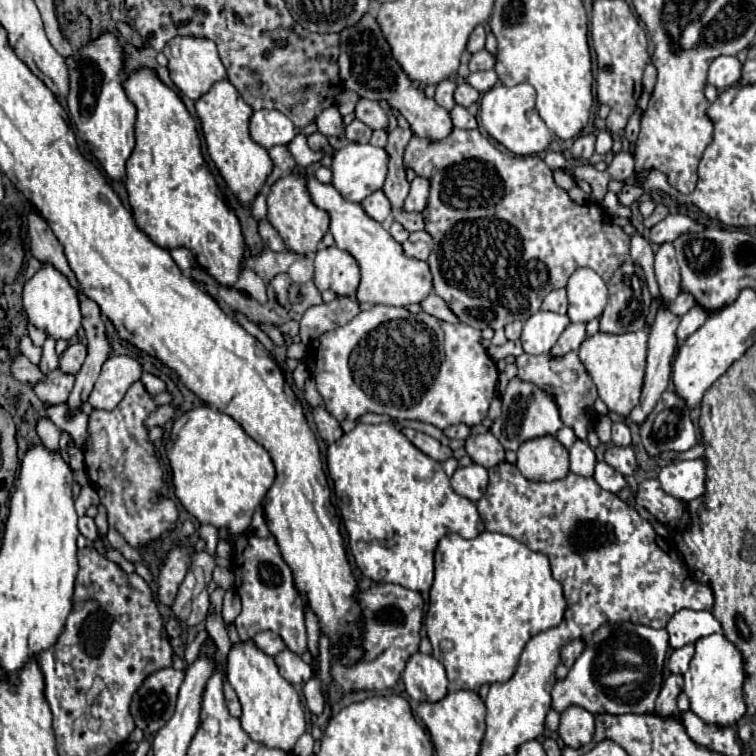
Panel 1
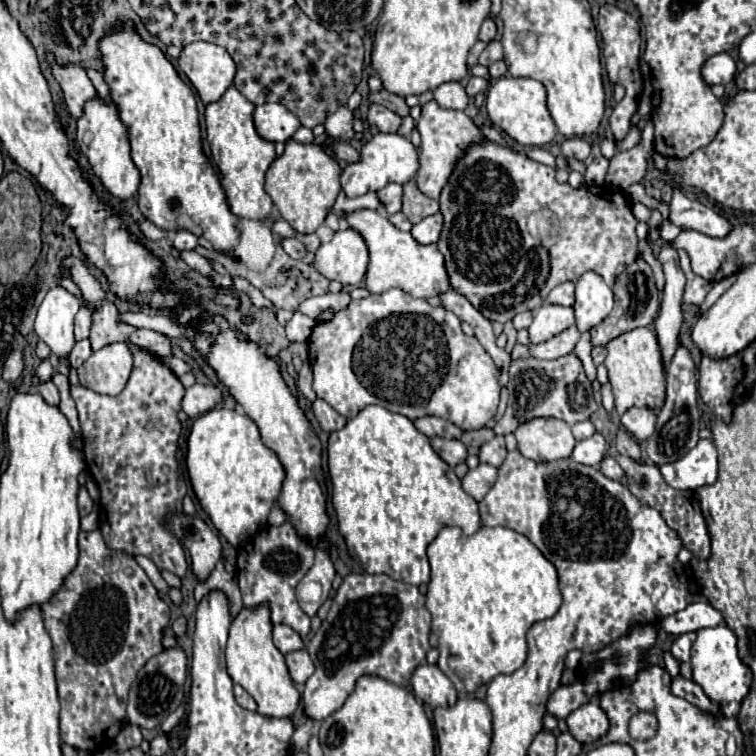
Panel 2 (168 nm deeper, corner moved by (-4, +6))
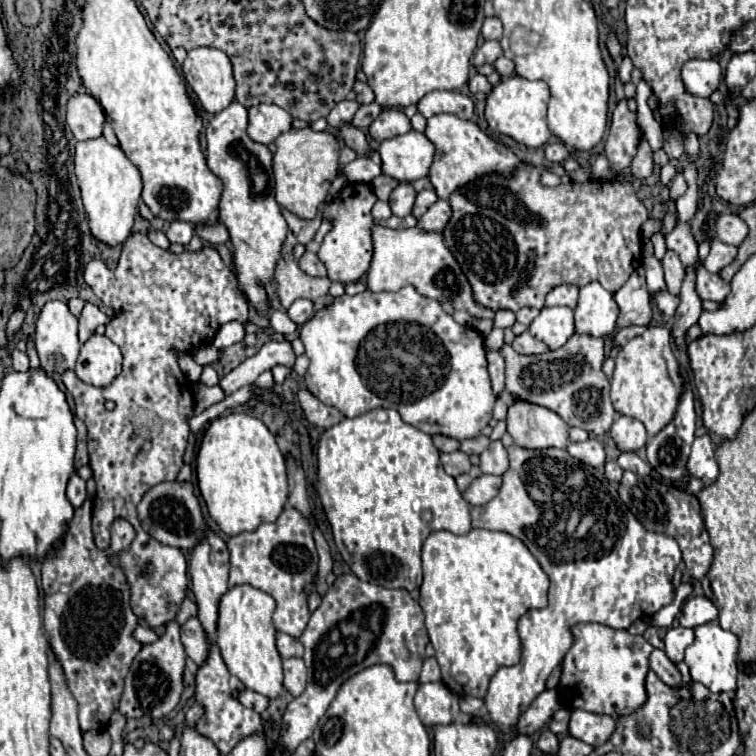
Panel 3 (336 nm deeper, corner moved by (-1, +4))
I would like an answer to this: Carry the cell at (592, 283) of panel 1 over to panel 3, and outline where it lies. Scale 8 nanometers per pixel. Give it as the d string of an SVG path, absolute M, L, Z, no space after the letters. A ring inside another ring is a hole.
M587 283L579 289L579 303L575 307L575 331L595 337L611 337L619 307L613 295L601 283Z

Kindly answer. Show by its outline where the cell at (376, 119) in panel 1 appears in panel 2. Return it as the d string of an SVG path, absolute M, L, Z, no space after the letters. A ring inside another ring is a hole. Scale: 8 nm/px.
M370 105L366 119L370 125L378 127L378 131L382 131L382 133L396 133L402 125L402 117L382 105Z

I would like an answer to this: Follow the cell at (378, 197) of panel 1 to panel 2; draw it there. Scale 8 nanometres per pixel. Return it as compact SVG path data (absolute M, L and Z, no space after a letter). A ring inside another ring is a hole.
M390 183L378 191L378 197L382 201L382 209L386 215L398 213L402 209L402 185Z

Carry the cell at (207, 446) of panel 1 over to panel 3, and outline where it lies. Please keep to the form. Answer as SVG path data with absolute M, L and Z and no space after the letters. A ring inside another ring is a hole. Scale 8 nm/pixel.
M229 413L213 419L201 437L201 445L197 451L197 483L199 491L205 499L211 519L219 525L225 535L237 535L243 531L255 531L261 523L275 521L283 511L287 501L287 467L283 461L283 453L277 447L275 437L269 429L255 417L245 413Z

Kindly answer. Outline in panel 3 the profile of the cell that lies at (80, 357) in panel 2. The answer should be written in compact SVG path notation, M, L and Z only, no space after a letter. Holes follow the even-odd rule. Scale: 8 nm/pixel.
M87 303L85 305L85 309L83 309L83 313L81 313L81 317L79 317L79 343L83 345L93 333L95 333L95 327L97 325L101 325L101 317L97 315L97 307L95 305L91 305L91 303Z

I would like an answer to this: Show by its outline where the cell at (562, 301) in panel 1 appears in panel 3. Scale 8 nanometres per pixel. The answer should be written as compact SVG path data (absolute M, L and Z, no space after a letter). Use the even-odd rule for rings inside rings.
M559 285L549 295L545 305L567 305L575 309L577 305L577 287L575 285Z

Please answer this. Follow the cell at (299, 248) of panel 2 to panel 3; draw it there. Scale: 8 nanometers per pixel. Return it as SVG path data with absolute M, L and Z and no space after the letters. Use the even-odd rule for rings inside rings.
M305 251L303 257L301 257L297 263L299 263L299 267L301 267L307 275L315 275L315 277L323 277L323 275L327 275L323 263L321 263L319 257L317 257L315 253L311 253L311 251Z

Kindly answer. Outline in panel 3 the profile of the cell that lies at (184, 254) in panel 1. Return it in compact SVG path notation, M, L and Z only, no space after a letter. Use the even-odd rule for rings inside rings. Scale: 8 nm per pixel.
M173 221L169 231L167 231L167 239L171 243L177 243L177 245L189 245L189 241L193 239L193 225L189 223L183 223L183 221Z

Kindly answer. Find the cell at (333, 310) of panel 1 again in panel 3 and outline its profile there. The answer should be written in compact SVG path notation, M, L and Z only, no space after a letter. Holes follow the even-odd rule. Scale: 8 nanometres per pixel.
M297 299L291 307L289 307L289 317L297 323L297 325L303 325L307 323L313 315L315 315L315 307L313 307L313 301L311 299Z

